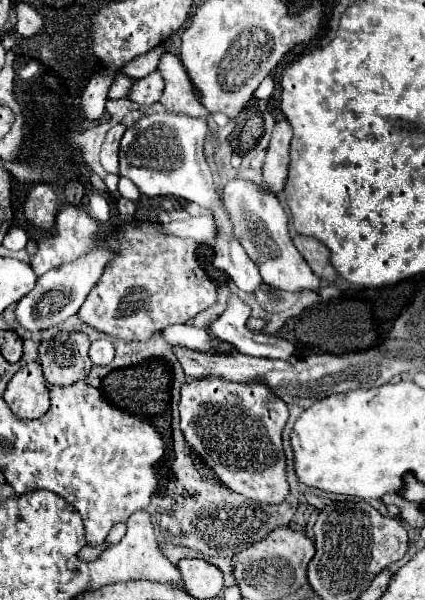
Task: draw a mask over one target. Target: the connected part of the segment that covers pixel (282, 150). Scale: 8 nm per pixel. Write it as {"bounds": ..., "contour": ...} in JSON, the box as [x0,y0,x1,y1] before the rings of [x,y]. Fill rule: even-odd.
{"bounds":[264,121,292,193],"contour":[[[278,121],[270,139],[270,147],[268,147],[268,155],[266,155],[266,163],[264,163],[264,181],[266,181],[266,189],[270,193],[278,193],[284,187],[286,175],[288,175],[288,149],[290,149],[290,141],[292,141],[292,127],[288,125],[288,121]]]}

